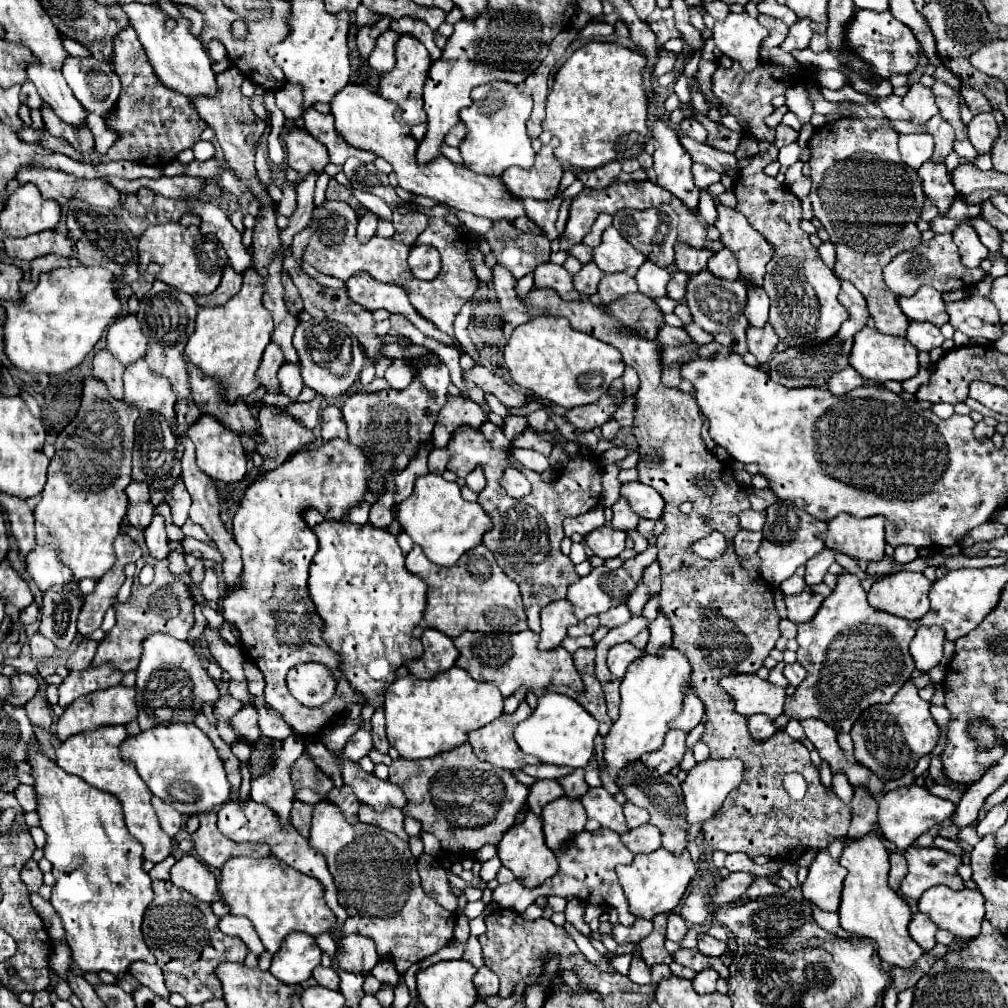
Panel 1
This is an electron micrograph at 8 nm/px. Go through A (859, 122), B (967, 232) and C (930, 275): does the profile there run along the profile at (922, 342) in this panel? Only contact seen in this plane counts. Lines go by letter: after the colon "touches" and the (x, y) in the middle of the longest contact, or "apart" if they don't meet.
A: touches (905, 328)
B: apart
C: apart

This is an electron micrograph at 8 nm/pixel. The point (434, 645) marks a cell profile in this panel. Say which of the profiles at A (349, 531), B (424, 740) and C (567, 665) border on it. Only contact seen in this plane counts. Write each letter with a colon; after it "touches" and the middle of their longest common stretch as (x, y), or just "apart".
A: touches (422, 652)
B: touches (434, 676)
C: touches (456, 649)

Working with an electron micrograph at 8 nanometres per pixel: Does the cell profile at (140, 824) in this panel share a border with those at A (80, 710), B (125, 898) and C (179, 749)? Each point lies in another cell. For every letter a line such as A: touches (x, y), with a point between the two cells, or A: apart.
A: touches (93, 729)
B: touches (114, 797)
C: touches (134, 768)

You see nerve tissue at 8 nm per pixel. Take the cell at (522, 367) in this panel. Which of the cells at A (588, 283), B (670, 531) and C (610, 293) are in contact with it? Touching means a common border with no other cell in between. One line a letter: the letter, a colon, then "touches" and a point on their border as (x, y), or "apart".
A: apart
B: touches (590, 335)
C: apart

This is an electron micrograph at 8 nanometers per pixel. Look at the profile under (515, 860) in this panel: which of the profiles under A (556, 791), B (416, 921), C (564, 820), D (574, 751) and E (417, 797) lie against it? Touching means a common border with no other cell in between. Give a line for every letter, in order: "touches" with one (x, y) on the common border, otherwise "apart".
A: touches (534, 814)
B: apart
C: touches (544, 837)
D: apart
E: touches (505, 831)

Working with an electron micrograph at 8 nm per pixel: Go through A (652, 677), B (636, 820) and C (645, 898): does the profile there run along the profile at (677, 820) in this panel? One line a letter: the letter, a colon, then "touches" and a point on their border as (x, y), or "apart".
A: touches (621, 772)
B: touches (640, 807)
C: touches (672, 853)

